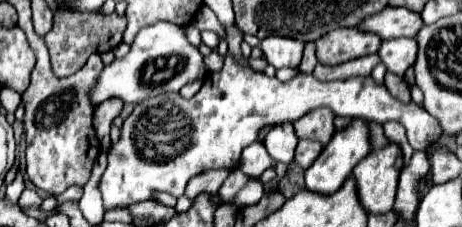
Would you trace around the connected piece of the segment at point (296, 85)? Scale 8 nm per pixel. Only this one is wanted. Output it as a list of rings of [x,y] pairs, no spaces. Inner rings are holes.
[[[226,56],[224,66],[218,72],[210,72],[204,78],[204,84],[196,96],[190,100],[180,98],[178,94],[160,94],[154,98],[148,98],[144,102],[138,102],[132,114],[124,120],[122,130],[126,130],[126,142],[118,142],[112,146],[108,154],[108,168],[100,182],[100,192],[104,198],[104,210],[116,210],[116,208],[128,208],[134,202],[146,202],[152,200],[154,192],[168,192],[172,196],[182,196],[186,190],[186,184],[196,174],[202,174],[210,168],[228,168],[234,170],[240,162],[240,154],[250,142],[258,140],[258,132],[264,126],[278,126],[278,124],[294,124],[298,118],[308,114],[314,108],[328,106],[336,116],[346,118],[366,118],[368,122],[400,122],[406,128],[408,142],[416,152],[424,152],[428,146],[436,144],[442,136],[440,122],[430,116],[422,104],[416,102],[400,102],[396,100],[386,86],[380,86],[372,80],[372,76],[358,76],[348,80],[336,80],[336,82],[320,82],[314,76],[298,74],[290,82],[280,82],[278,78],[268,78],[262,72],[254,72],[248,66],[238,64],[234,58]]]

